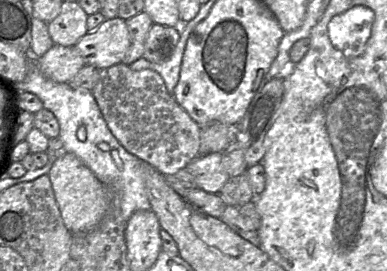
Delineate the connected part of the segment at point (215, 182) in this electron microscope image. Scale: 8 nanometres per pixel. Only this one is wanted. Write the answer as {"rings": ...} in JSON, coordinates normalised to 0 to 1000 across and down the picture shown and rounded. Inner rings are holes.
{"rings":[[[571,565],[509,576],[478,620],[501,649],[509,694],[537,712],[566,712],[594,661],[576,613]]]}

